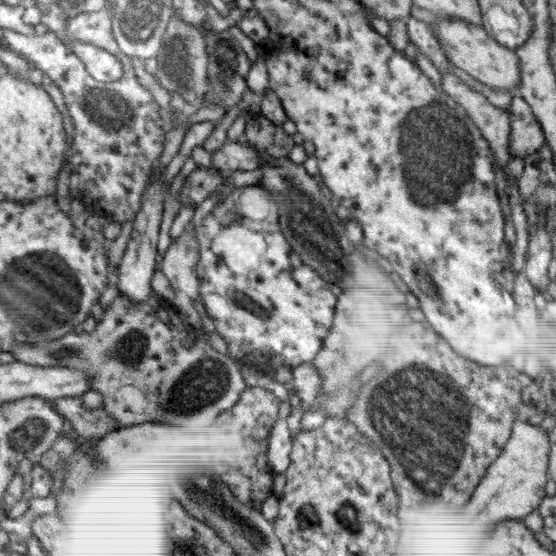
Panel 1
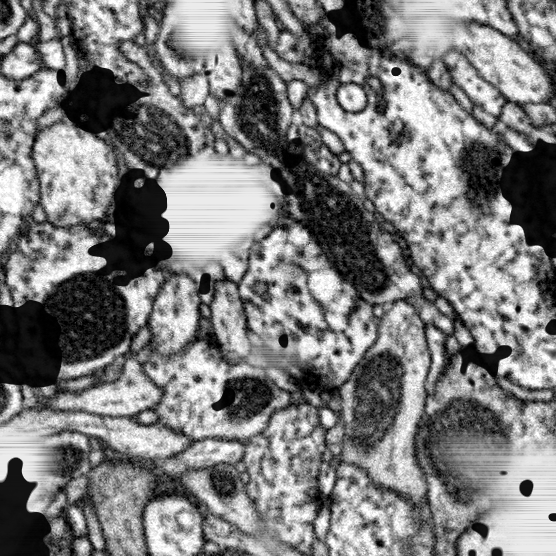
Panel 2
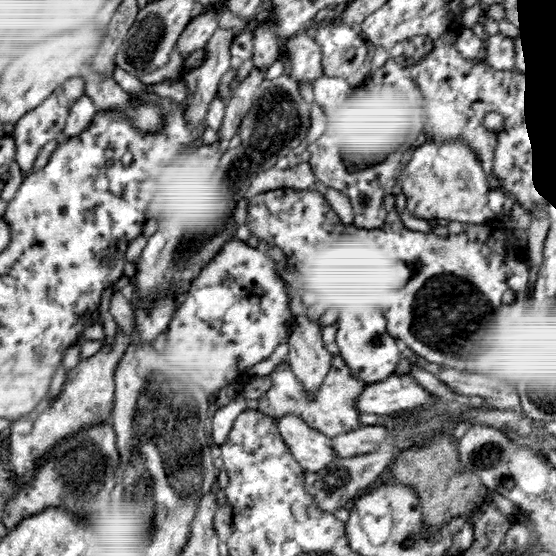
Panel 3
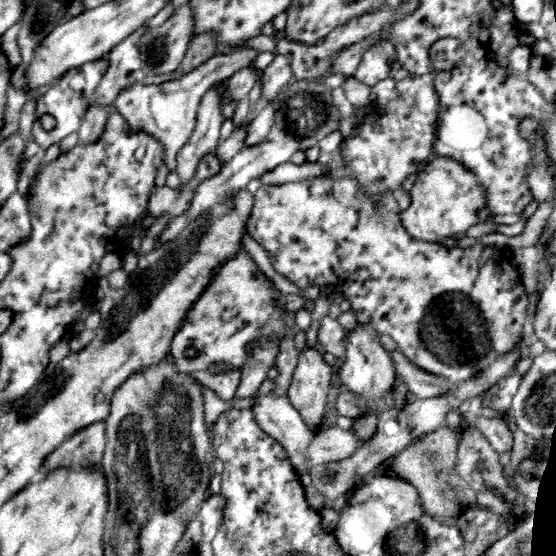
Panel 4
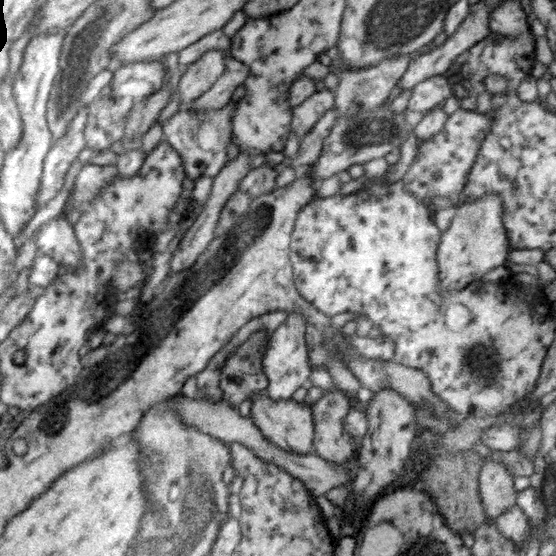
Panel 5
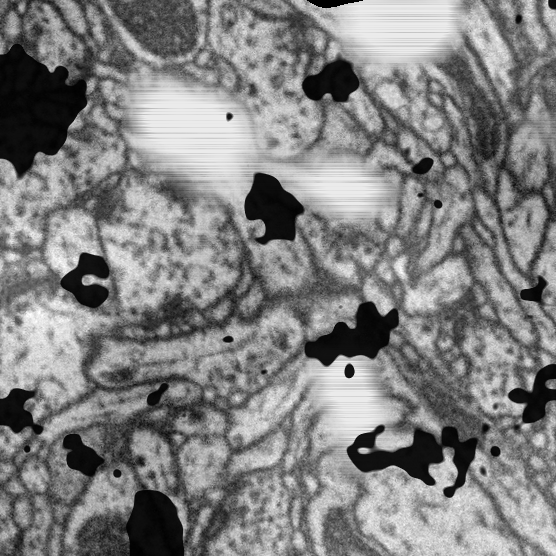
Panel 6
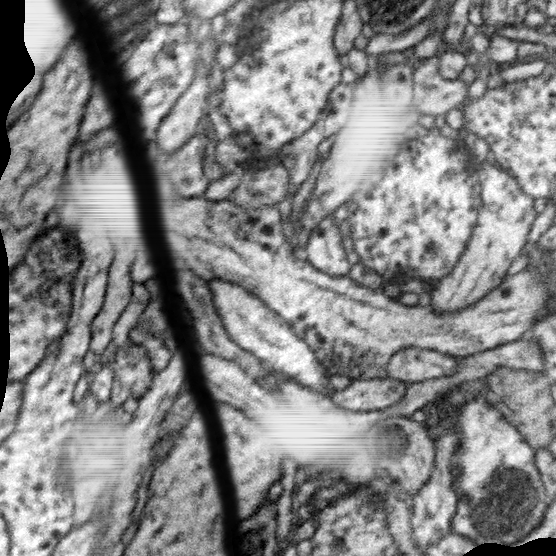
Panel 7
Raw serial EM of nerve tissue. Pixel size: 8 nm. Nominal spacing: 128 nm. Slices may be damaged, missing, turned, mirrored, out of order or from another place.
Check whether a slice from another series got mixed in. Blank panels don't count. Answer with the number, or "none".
none

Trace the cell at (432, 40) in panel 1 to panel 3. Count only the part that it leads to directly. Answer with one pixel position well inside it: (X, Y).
(35, 129)

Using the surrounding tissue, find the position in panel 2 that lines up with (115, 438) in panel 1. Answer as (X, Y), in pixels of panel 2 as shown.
(157, 460)

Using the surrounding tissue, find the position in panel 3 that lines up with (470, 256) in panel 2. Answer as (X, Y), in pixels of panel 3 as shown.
(63, 279)

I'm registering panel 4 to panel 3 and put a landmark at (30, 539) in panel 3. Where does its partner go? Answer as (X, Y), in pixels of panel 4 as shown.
(19, 519)

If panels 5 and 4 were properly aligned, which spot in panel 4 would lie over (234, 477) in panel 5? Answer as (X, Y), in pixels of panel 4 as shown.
(213, 461)

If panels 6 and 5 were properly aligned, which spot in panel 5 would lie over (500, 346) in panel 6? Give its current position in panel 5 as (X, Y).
(34, 336)

